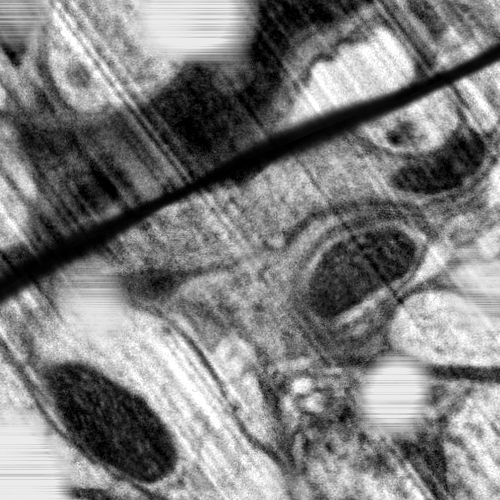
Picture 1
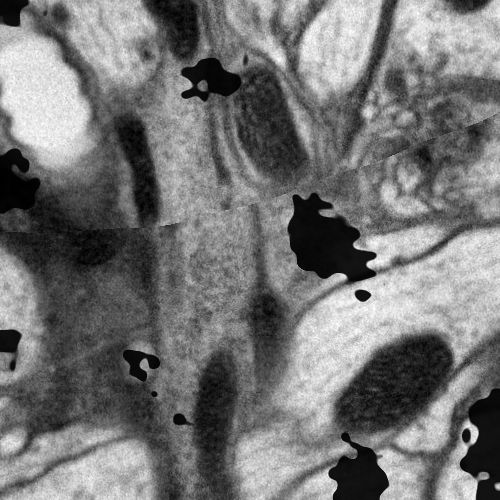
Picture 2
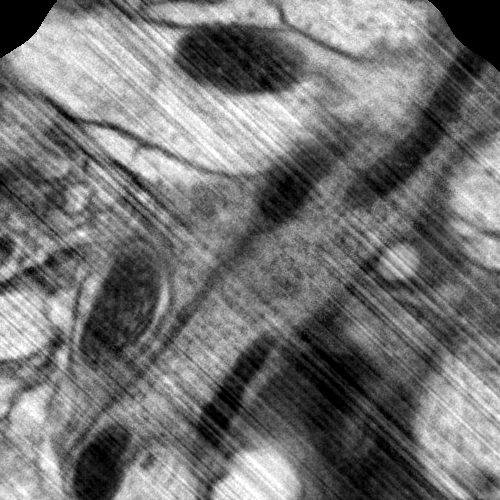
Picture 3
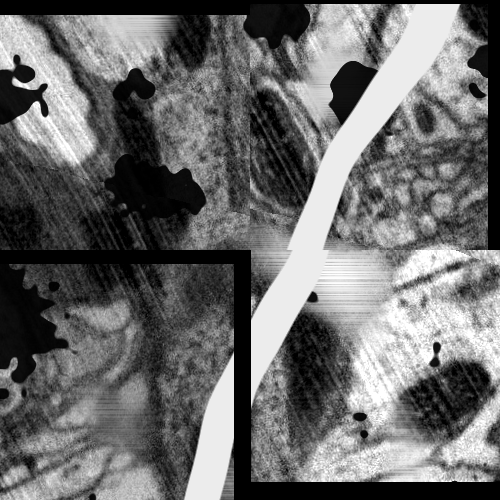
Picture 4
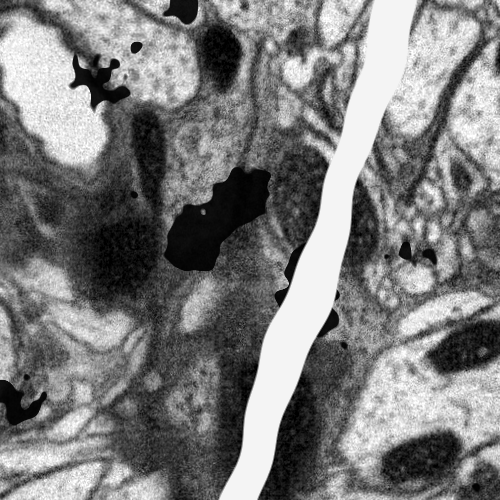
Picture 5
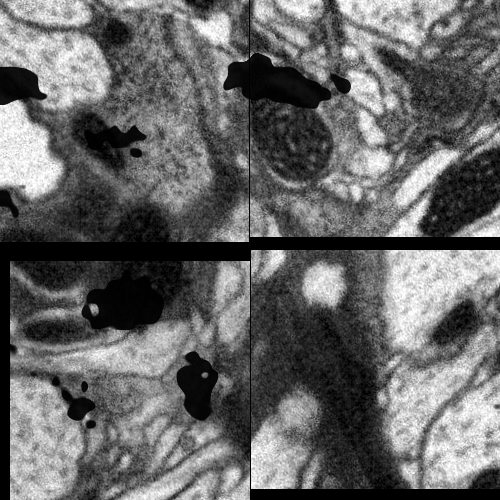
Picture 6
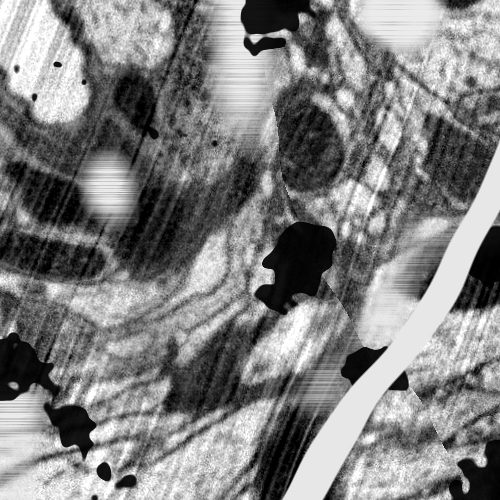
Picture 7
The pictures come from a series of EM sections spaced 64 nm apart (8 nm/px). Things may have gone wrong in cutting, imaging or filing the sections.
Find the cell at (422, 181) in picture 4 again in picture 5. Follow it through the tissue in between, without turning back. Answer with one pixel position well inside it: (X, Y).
(446, 264)

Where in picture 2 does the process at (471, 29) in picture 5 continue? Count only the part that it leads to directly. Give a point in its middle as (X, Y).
(336, 48)

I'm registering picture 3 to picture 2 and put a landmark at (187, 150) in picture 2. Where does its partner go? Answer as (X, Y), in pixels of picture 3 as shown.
(191, 359)

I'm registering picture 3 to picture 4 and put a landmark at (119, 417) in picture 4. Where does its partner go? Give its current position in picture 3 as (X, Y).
(428, 259)

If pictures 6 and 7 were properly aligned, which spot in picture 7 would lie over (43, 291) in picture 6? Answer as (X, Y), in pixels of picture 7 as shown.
(30, 211)

